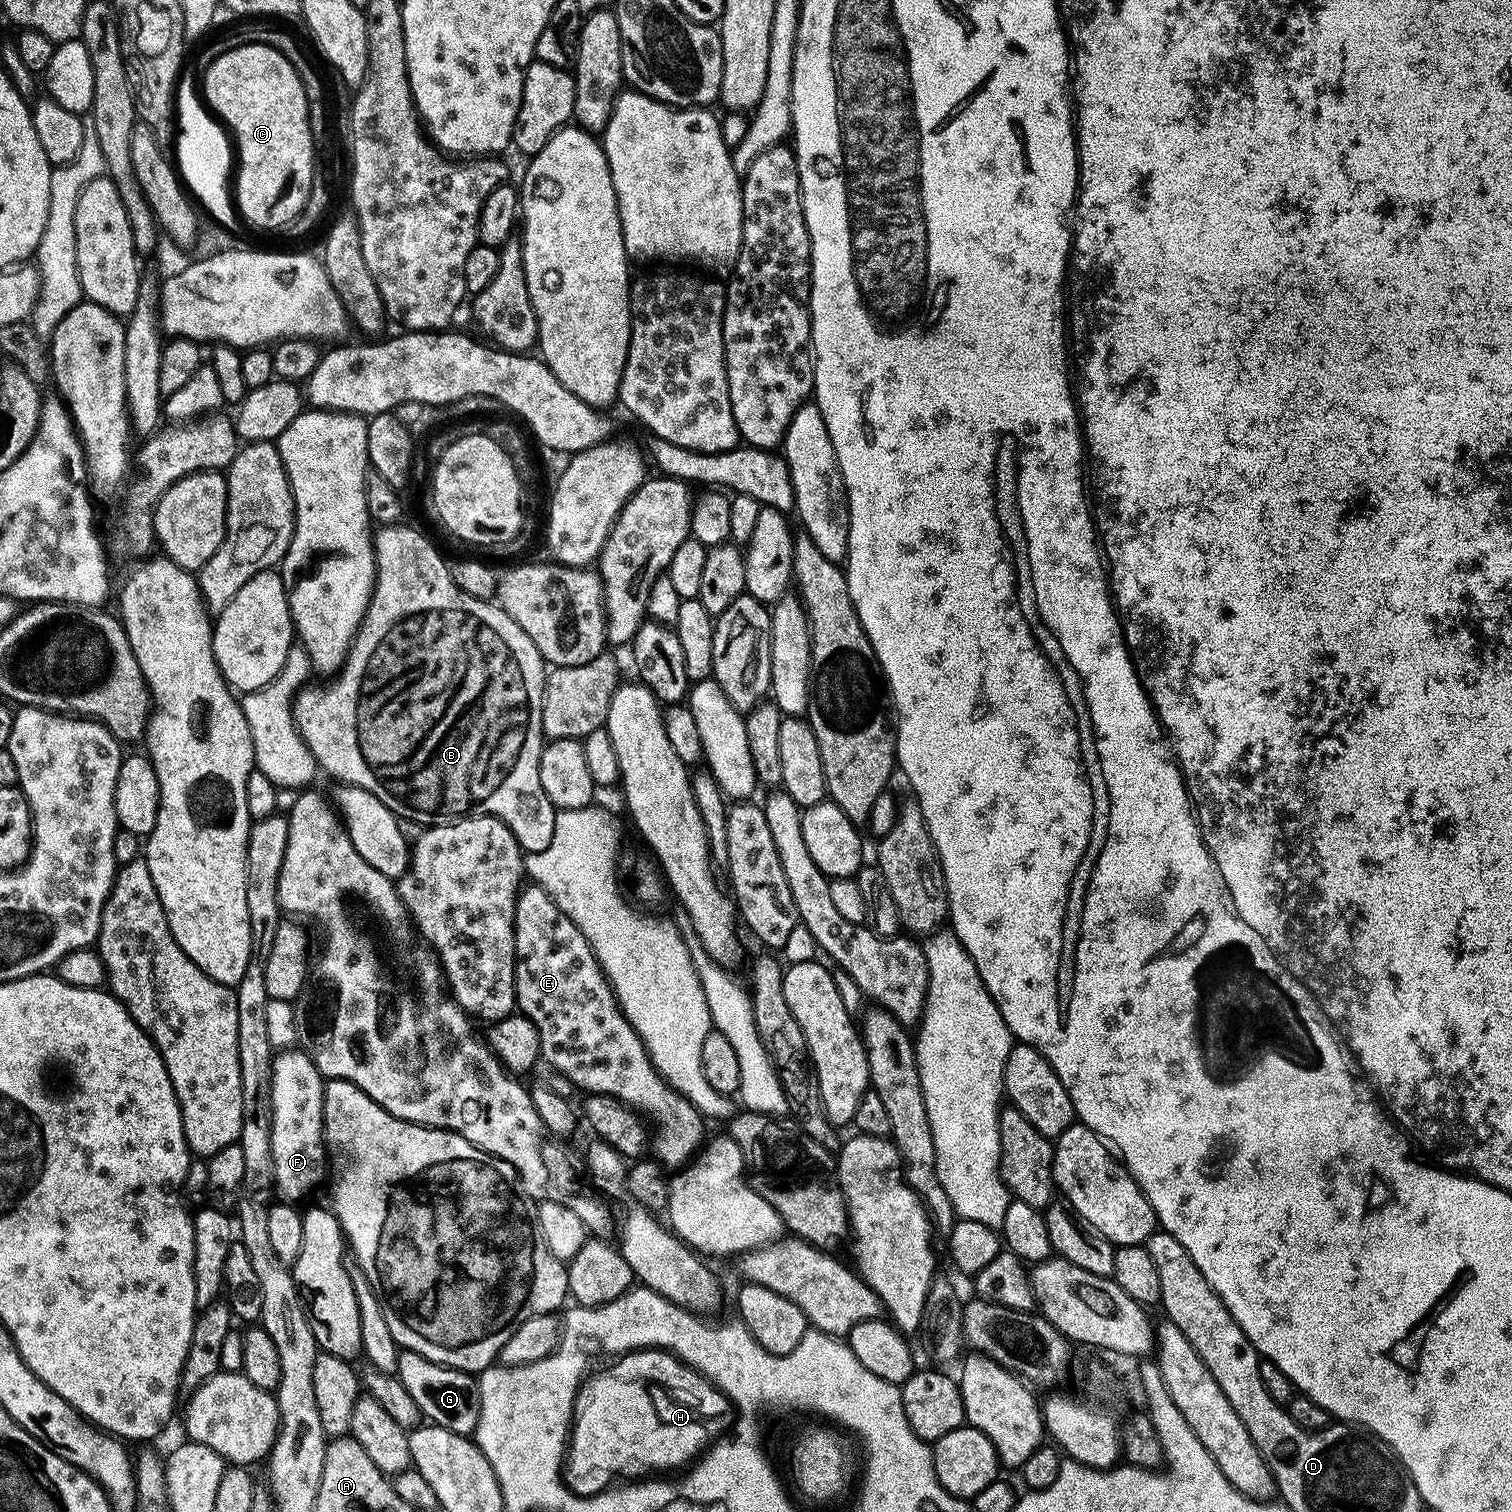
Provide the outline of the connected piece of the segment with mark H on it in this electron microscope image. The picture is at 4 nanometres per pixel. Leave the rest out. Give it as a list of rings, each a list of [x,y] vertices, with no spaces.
[[[641,1348],[634,1352],[623,1353],[617,1364],[609,1366],[605,1372],[600,1372],[592,1381],[581,1387],[576,1394],[576,1407],[572,1410],[572,1426],[570,1439],[566,1445],[566,1467],[562,1472],[562,1479],[574,1496],[596,1496],[605,1491],[613,1483],[615,1476],[620,1478],[648,1478],[653,1475],[655,1468],[680,1468],[691,1465],[725,1431],[724,1415],[730,1412],[730,1401],[723,1392],[718,1391],[711,1382],[700,1372],[694,1371],[690,1365],[683,1364],[677,1356],[658,1348]]]

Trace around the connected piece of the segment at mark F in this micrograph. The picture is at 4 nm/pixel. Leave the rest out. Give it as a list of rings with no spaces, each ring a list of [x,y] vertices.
[[[280,1050],[272,1061],[268,1103],[272,1114],[270,1154],[274,1158],[277,1193],[285,1201],[304,1200],[329,1175],[328,1145],[324,1143],[324,1085],[326,1079],[303,1050]]]

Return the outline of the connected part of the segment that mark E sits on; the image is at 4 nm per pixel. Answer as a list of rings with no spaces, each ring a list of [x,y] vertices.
[[[535,882],[529,885],[529,888],[528,885],[521,887],[516,897],[516,1007],[527,1020],[534,1022],[538,1030],[543,1063],[551,1071],[564,1075],[573,1089],[581,1088],[581,1093],[597,1092],[603,1096],[613,1096],[629,1108],[646,1114],[647,1119],[654,1125],[650,1136],[651,1155],[665,1169],[683,1169],[701,1151],[705,1143],[705,1117],[701,1116],[698,1109],[683,1094],[660,1076],[644,1040],[624,1017],[612,983],[608,981],[594,950],[586,942],[586,934],[582,934],[582,930],[578,930],[578,926],[570,922],[570,918],[566,918],[566,914],[548,897],[544,888]]]

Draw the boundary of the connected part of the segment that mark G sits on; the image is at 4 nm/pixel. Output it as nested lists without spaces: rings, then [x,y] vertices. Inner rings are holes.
[[[404,1350],[398,1358],[395,1375],[402,1386],[406,1386],[410,1398],[418,1402],[420,1415],[425,1421],[459,1436],[471,1437],[475,1433],[480,1417],[480,1390],[477,1381],[469,1373],[447,1368],[444,1364],[435,1364],[422,1354]]]

